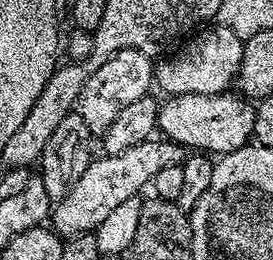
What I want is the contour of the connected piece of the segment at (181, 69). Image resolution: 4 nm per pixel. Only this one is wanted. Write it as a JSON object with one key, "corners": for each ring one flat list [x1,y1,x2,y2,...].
{"corners":[[222,25,204,26,198,33,192,34,182,46,172,50,170,54,160,58,154,64,154,86,156,88,160,87,165,93,164,96,167,97,222,94,230,88,227,87,230,83,232,86,236,82,239,66,243,60,243,45,244,40,239,39,237,33,231,27]]}

